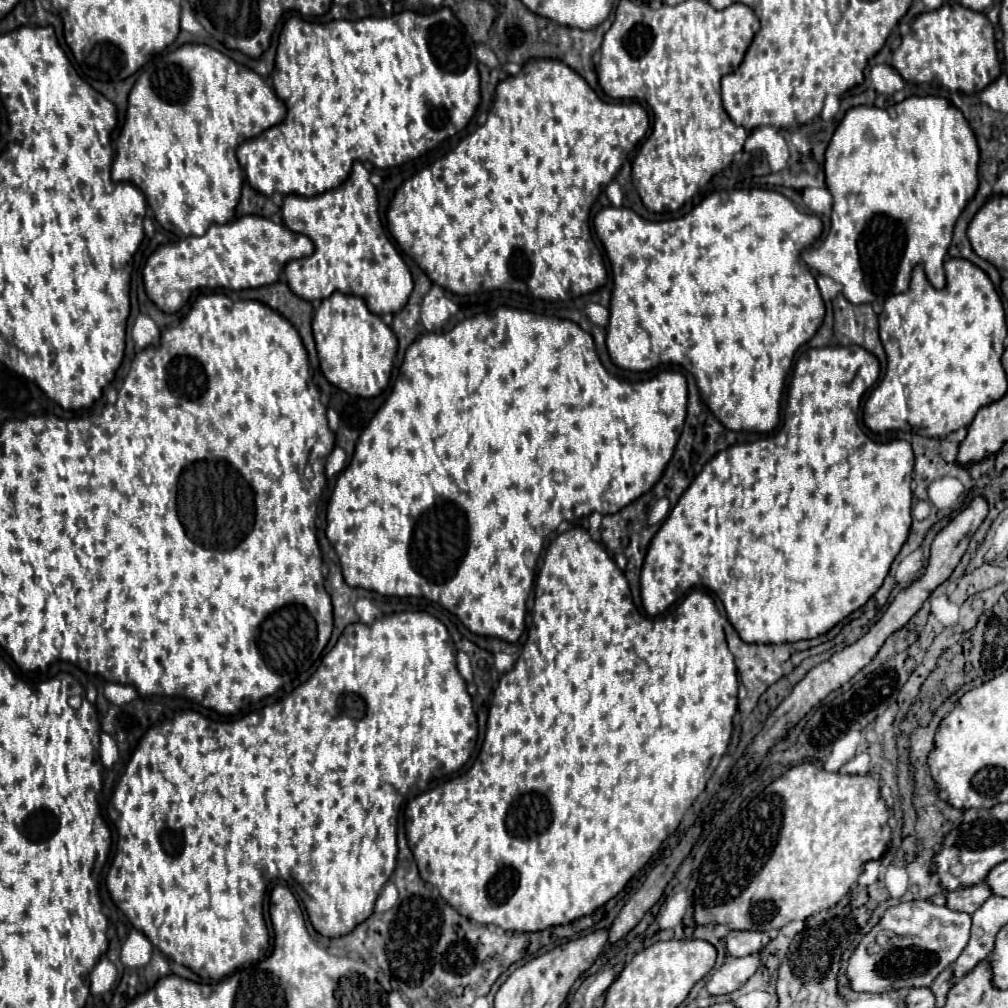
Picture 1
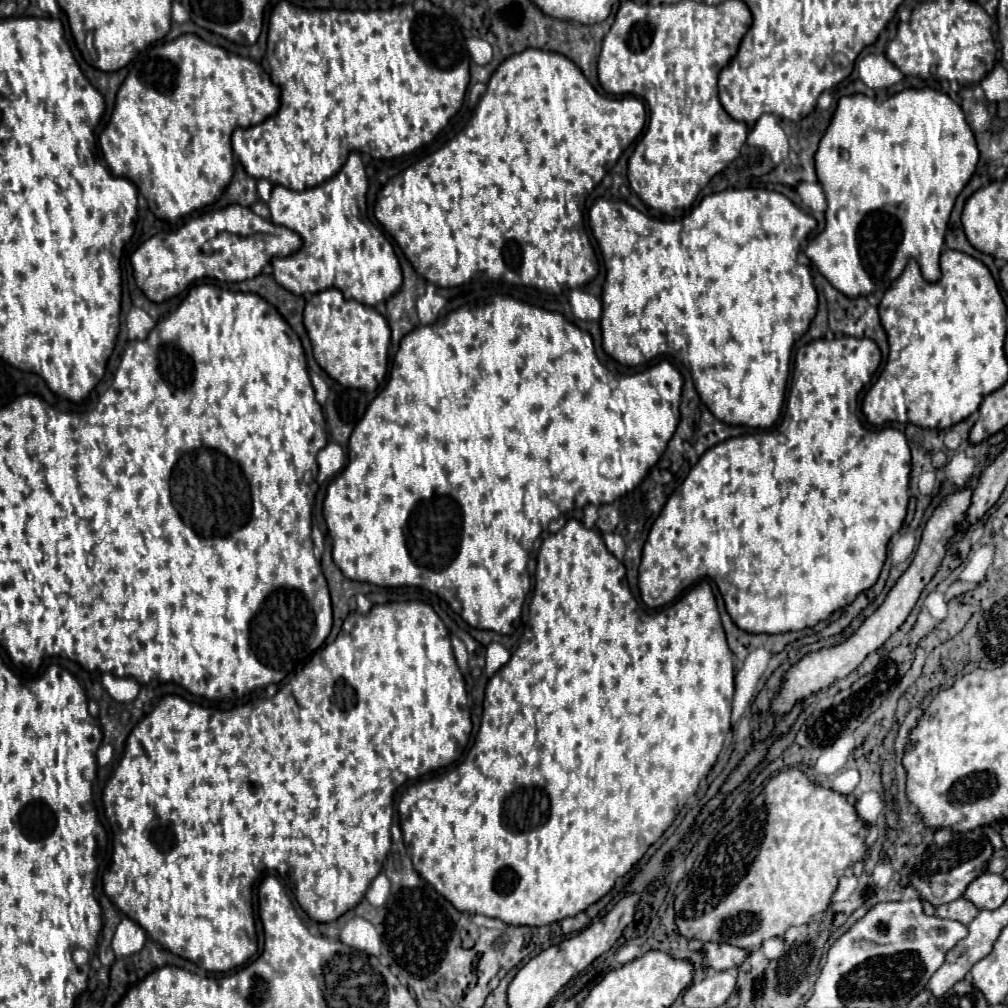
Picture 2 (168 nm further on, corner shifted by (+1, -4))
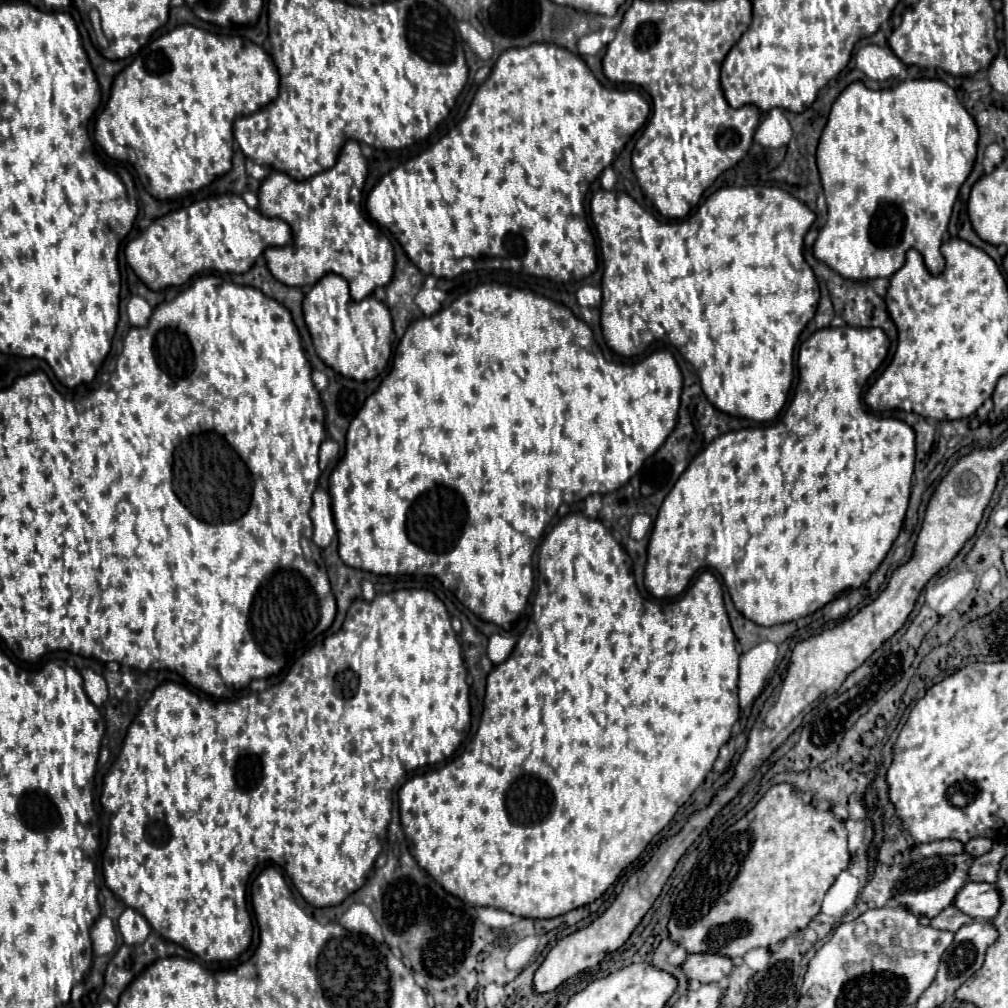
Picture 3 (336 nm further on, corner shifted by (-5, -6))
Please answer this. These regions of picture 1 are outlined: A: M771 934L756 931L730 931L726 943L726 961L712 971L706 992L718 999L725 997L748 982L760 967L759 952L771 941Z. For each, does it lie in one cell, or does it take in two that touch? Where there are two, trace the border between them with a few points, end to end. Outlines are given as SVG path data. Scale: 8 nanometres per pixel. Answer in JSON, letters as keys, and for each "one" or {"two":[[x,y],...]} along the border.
{"A":{"two":[[758,954],[751,953],[740,957],[728,957]]}}

